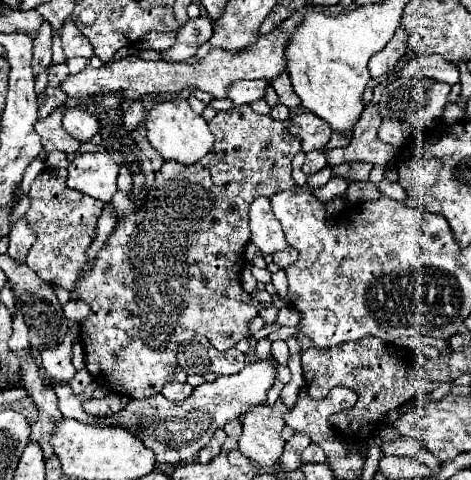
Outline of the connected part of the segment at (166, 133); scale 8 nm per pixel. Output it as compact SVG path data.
M172 99L158 103L146 117L146 129L148 129L148 141L152 147L162 155L164 161L178 161L182 165L194 165L198 163L214 143L214 135L208 129L208 123L202 115L196 115L186 99Z

